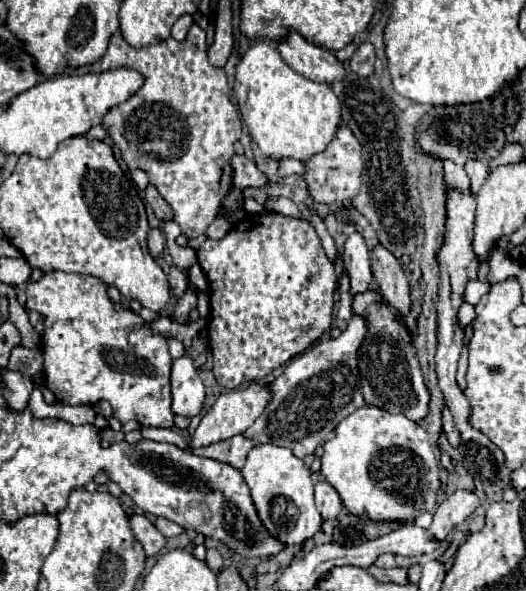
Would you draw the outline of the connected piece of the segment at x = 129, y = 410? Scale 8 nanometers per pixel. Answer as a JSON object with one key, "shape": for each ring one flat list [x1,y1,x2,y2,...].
{"shape":[[48,272,38,282,28,284,26,288,26,308,36,310,44,316,44,378,46,386,56,394,56,400,62,404,96,404,108,400,114,410,114,418,120,424,130,420,140,422,142,426,172,428,172,396,170,396,170,366,172,358,168,354,166,338,154,334,150,324,144,322,136,312,116,312,112,300,108,298,108,286,100,278,66,274,66,272]]}

